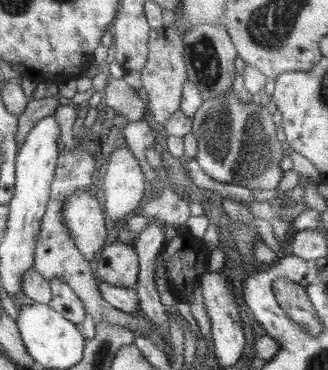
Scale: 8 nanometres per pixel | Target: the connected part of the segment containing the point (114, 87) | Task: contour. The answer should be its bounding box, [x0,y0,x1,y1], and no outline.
[104,78,147,121]

